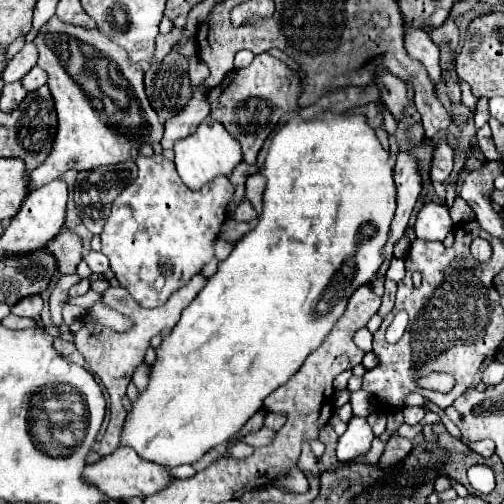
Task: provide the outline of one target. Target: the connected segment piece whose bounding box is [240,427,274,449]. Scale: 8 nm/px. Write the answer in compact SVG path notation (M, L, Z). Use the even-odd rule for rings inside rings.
M262 427L260 431L256 431L256 433L250 433L250 435L242 437L240 441L256 449L256 447L264 447L264 445L268 445L272 439L274 439L274 431L270 431L270 429L266 429L266 427Z

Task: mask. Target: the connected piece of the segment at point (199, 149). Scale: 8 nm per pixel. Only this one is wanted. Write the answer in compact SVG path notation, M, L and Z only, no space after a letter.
M204 119L194 135L176 141L174 153L176 153L174 163L176 163L178 175L192 191L200 191L208 181L214 181L220 175L230 175L234 165L242 161L242 151L238 141L230 137L230 133L214 119Z

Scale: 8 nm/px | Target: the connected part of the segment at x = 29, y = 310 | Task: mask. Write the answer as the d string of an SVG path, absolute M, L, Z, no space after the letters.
M40 295L36 297L24 297L24 301L16 303L12 307L12 313L18 317L30 317L30 319L38 319L42 313L42 299Z

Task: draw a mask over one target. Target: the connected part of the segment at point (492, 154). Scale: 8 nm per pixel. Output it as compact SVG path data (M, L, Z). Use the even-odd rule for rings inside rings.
M488 123L476 131L476 139L478 139L478 147L484 151L484 155L488 157L488 161L502 159L502 155L494 149L494 141L492 141L492 133L490 133Z

